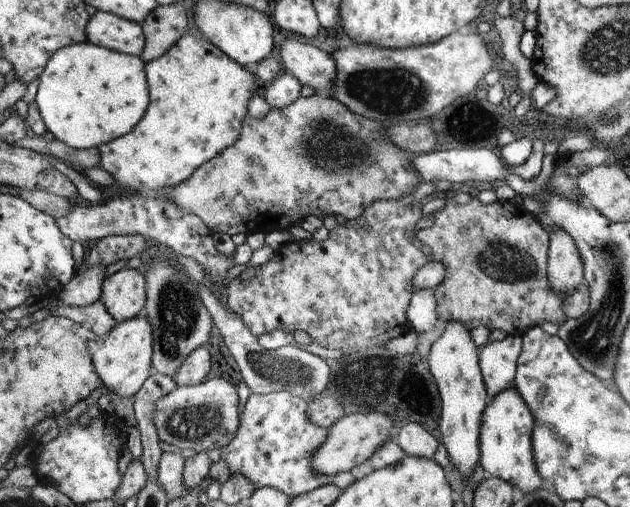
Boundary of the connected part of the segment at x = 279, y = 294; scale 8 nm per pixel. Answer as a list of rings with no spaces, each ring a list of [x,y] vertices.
[[[411,194],[405,195],[405,197],[399,197],[399,199],[375,201],[370,208],[363,211],[361,217],[347,220],[347,225],[338,224],[337,227],[330,232],[330,236],[326,241],[319,242],[312,239],[310,241],[291,241],[287,243],[287,245],[283,245],[283,247],[281,247],[279,251],[276,251],[273,258],[266,264],[249,266],[238,274],[235,279],[231,280],[229,289],[229,308],[241,317],[243,323],[245,323],[245,325],[251,329],[251,333],[257,337],[275,330],[283,330],[289,333],[304,331],[323,348],[343,349],[345,354],[374,346],[383,348],[385,343],[389,343],[391,339],[399,338],[401,335],[407,334],[410,329],[406,310],[409,308],[410,302],[414,297],[414,276],[415,273],[418,273],[419,269],[423,268],[425,263],[428,263],[427,255],[425,255],[425,253],[411,241],[411,237],[415,230],[417,230],[417,221],[424,217],[422,207],[423,206],[420,203],[415,203],[415,199],[411,197]]]

